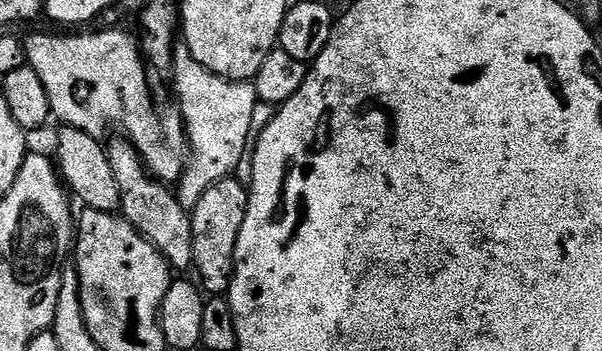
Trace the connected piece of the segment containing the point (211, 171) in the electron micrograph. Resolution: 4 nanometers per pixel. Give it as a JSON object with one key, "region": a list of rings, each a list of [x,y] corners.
{"region":[[[186,45],[175,48],[173,76],[175,95],[179,98],[177,110],[183,117],[187,142],[191,144],[191,158],[177,184],[179,204],[192,211],[197,201],[217,181],[234,176],[241,157],[249,153],[249,128],[253,125],[253,109],[259,98],[255,84],[241,79],[226,79],[201,65]]]}

